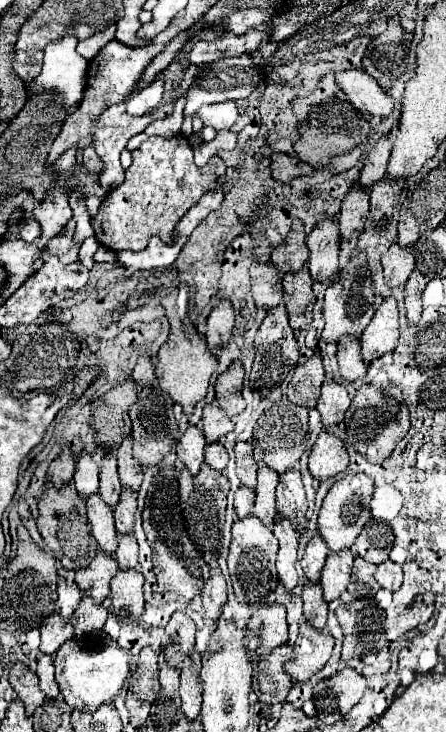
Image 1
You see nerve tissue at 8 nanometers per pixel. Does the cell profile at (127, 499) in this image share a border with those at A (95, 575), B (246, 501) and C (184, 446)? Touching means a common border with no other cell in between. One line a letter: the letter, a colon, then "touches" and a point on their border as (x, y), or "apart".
A: apart
B: apart
C: apart

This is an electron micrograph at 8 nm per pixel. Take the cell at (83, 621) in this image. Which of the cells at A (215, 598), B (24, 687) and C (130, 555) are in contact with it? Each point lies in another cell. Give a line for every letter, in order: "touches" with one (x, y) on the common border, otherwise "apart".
A: apart
B: apart
C: apart

